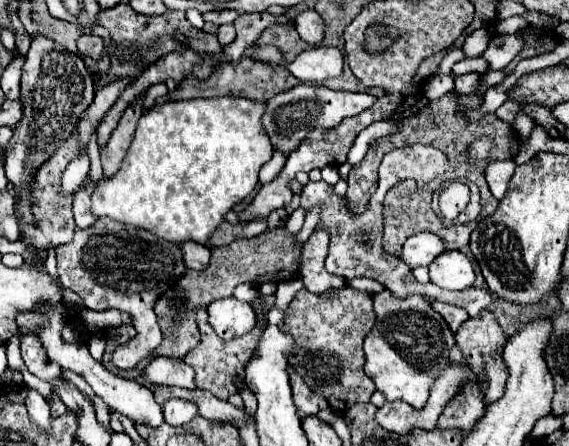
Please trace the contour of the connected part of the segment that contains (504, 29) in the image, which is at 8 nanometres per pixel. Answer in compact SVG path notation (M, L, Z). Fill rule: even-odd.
M513 16L501 21L497 27L498 34L514 34L528 27L525 18Z

